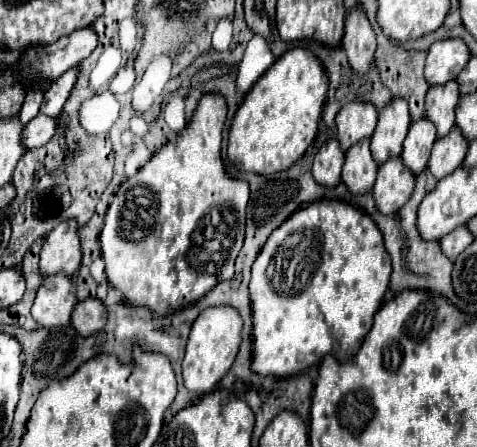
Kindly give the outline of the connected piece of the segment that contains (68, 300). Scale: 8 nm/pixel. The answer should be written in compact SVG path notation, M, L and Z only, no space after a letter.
M53 274L43 280L37 290L31 314L39 326L53 328L71 324L71 312L77 304L73 282L67 274Z

